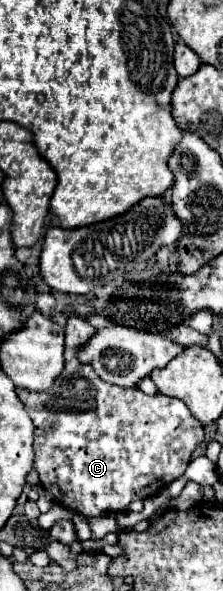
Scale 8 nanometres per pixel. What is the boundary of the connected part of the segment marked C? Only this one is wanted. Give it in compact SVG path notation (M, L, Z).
M76 314L68 316L68 322L66 322L66 350L64 350L66 368L64 368L64 372L60 374L60 378L56 380L56 384L54 384L50 390L46 390L46 392L30 392L30 390L24 390L24 388L18 388L18 390L16 390L20 402L24 404L28 416L32 418L34 428L36 428L36 430L34 430L34 470L36 470L38 476L40 476L40 484L42 484L44 490L52 496L52 500L54 500L56 504L62 504L62 506L70 508L72 512L78 512L78 514L82 514L82 516L86 516L86 518L96 518L96 516L102 516L104 512L122 512L122 510L128 508L130 502L134 502L134 500L144 500L144 498L148 498L148 496L154 496L158 490L162 490L162 486L168 486L170 482L174 482L176 478L180 478L180 476L184 474L188 462L192 460L192 452L194 452L196 446L204 440L204 428L202 428L202 424L190 414L190 410L186 408L186 404L184 404L182 400L170 398L170 396L166 396L166 394L162 394L162 392L158 392L158 394L154 394L154 396L148 396L148 394L144 394L140 388L122 388L122 386L108 384L108 382L104 382L100 376L94 374L92 366L80 364L78 358L76 358L76 354L74 354L74 350L76 350L78 346L86 344L88 338L90 338L94 332L96 332L96 328L94 328L86 318L76 316Z

